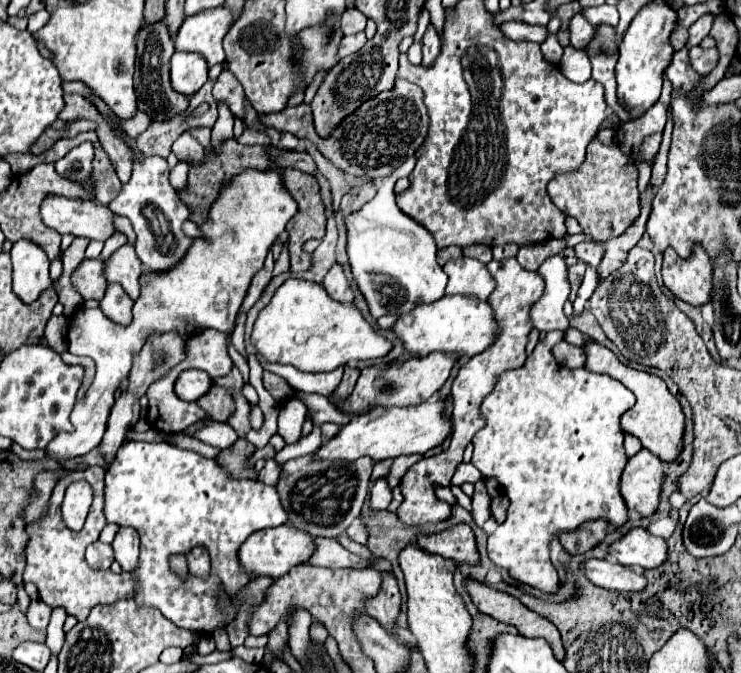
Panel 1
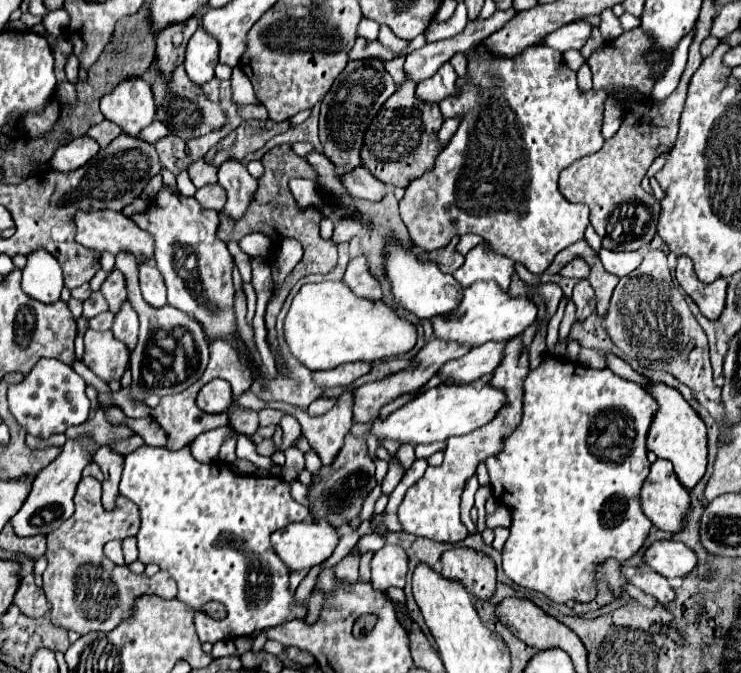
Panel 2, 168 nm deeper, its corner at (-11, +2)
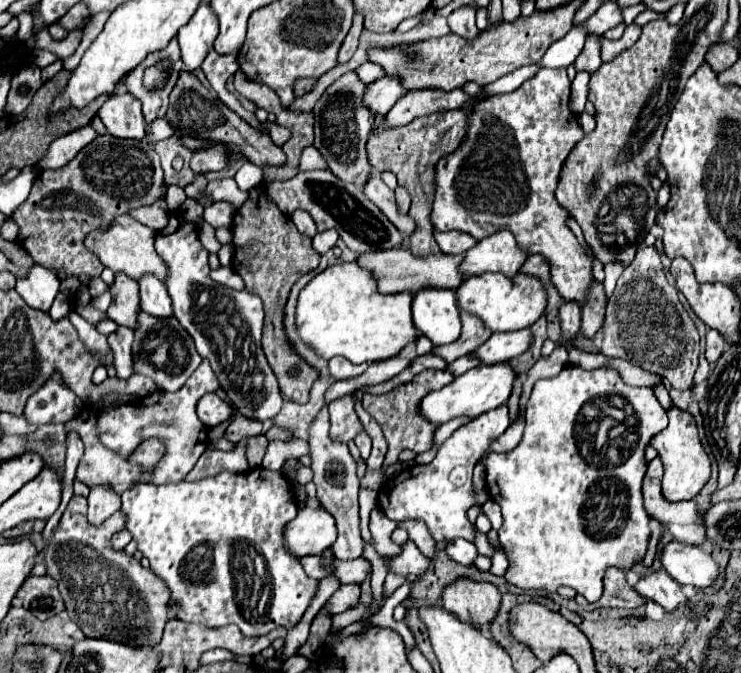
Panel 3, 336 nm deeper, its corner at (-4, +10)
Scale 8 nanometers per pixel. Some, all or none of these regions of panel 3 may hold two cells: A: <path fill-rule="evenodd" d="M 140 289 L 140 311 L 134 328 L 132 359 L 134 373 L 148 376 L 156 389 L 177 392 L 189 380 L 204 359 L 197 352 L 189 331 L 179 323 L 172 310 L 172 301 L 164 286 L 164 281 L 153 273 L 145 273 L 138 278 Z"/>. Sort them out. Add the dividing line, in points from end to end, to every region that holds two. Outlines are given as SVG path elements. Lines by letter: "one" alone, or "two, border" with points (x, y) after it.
A: two, border (140, 310), (147, 311), (152, 315), (172, 315)

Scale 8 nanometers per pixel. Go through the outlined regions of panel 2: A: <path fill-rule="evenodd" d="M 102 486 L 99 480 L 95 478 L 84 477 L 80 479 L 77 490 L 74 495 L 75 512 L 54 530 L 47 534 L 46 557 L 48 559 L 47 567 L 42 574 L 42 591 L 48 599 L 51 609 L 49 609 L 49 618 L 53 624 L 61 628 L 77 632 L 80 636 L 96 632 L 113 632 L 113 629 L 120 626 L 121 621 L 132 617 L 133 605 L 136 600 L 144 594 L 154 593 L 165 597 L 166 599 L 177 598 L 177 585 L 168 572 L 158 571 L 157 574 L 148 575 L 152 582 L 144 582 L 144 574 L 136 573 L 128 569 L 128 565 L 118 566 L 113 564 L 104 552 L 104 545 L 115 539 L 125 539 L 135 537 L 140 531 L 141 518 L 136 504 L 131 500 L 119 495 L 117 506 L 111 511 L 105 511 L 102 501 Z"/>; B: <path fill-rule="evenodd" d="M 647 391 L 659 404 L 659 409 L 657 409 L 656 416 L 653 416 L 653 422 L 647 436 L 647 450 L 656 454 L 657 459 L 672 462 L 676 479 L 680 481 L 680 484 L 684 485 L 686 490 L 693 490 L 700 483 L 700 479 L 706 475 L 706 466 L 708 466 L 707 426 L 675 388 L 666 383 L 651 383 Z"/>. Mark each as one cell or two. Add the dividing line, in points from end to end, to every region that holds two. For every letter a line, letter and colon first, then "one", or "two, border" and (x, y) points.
A: one
B: one

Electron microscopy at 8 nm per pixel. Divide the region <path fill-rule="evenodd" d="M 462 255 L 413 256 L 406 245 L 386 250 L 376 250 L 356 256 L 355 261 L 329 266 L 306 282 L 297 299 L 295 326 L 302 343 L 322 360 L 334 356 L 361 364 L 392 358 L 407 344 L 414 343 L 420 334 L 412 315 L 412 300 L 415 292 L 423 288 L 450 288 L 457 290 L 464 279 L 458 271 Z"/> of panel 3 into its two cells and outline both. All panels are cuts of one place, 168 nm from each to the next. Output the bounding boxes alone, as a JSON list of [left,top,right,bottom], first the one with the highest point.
[[356,245,464,294],[294,261,420,364]]

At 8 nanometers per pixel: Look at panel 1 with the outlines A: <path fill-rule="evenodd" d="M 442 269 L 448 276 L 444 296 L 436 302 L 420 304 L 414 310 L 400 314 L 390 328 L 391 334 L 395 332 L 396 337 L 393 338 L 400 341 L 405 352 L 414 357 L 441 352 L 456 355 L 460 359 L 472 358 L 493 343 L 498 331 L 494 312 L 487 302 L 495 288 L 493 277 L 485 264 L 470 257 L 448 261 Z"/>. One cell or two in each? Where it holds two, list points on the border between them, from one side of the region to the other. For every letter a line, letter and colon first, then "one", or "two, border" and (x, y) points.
A: two, border (444, 295), (473, 296), (476, 299), (486, 301)

